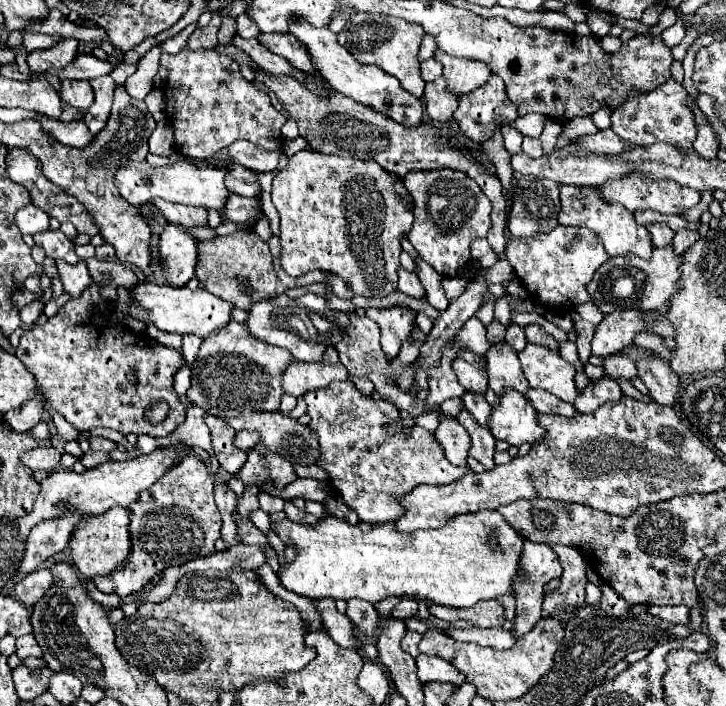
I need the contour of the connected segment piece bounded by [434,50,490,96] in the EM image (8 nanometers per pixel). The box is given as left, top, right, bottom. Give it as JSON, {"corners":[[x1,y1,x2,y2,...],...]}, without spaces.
{"corners":[[442,50,434,52,434,58,442,62,444,66,444,78,448,80,448,88,454,96,468,94,482,86,488,80,490,68,484,62,478,60,466,60,466,58,456,58,448,56]]}

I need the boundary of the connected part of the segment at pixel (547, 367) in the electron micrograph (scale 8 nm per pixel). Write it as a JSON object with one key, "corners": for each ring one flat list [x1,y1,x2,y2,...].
{"corners":[[526,344,526,348,518,356,522,362,522,372,530,382,530,388,542,388,570,404,576,400,576,368,559,353,536,344]]}

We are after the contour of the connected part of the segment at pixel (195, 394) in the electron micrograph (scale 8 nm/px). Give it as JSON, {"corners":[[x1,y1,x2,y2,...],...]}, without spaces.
{"corners":[[230,320,228,328,218,328,212,336,204,338,198,356,190,366,192,384,186,398,206,414,218,418,232,418,258,410,276,412,280,410,280,396,284,394,282,376,290,362,292,356,284,348,256,340,244,324]]}

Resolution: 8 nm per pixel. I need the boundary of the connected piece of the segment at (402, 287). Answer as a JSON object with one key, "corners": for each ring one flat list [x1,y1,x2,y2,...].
{"corners":[[402,266,398,272,398,290,412,296,412,298,424,298,424,288,422,288,418,276,414,272,408,272]]}

